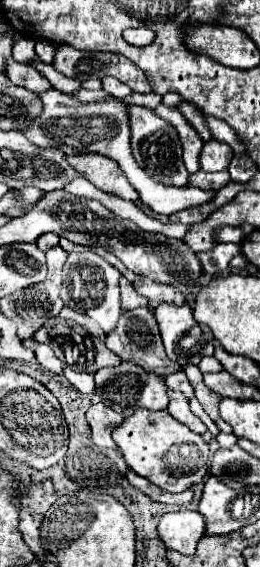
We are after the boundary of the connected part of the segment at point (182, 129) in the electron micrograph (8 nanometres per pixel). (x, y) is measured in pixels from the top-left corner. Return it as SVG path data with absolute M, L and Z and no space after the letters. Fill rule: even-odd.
M158 105L154 109L154 113L162 119L166 119L180 135L180 143L182 143L182 149L184 149L184 163L186 163L186 169L190 173L196 173L200 171L200 163L198 163L198 157L200 157L200 151L202 151L202 139L198 139L198 133L186 123L186 119L182 119L182 115L178 115L178 111L174 111L174 107L166 107L166 105Z

